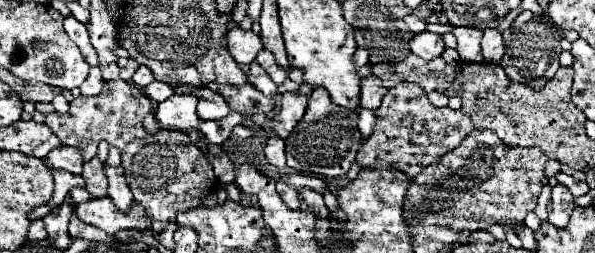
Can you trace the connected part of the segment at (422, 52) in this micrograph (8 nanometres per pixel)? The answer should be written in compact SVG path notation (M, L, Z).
M420 32L410 40L410 52L424 60L432 60L444 52L444 40L440 34Z

